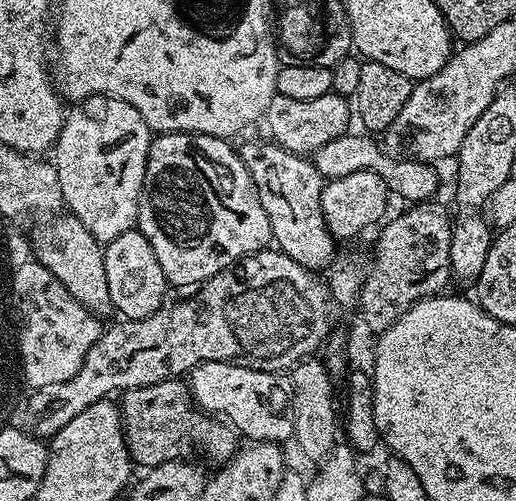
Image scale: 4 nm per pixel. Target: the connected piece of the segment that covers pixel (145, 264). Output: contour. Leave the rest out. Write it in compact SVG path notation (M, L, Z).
M129 230L116 236L116 240L105 243L102 255L110 304L115 311L122 313L119 315L123 319L147 318L161 308L168 296L168 283L164 268L160 268L160 260L156 260L156 252L152 252L152 244L148 244L141 230Z

